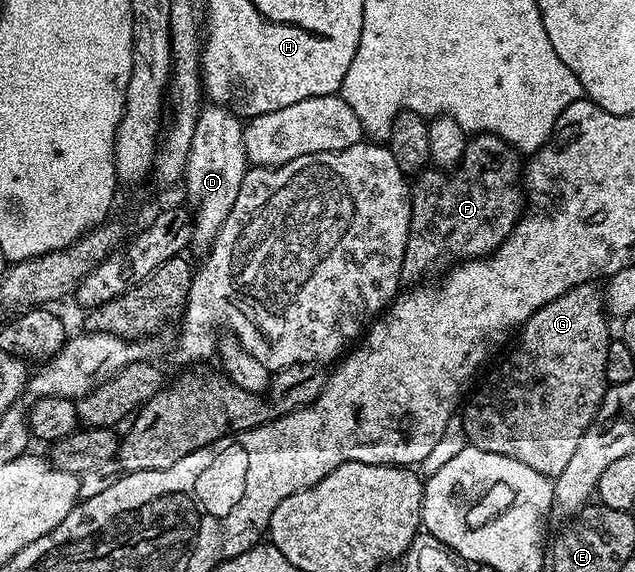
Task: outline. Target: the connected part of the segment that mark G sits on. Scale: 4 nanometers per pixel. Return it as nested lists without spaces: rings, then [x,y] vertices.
[[[592,283],[575,286],[531,314],[509,357],[470,398],[465,413],[464,408],[460,413],[466,441],[472,447],[507,454],[550,478],[571,462],[579,438],[597,416],[607,387],[611,320],[602,293],[593,288]]]

